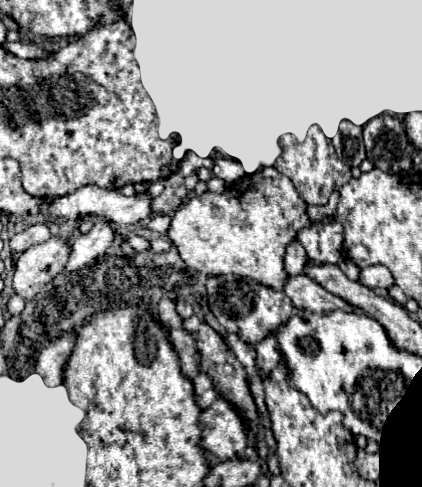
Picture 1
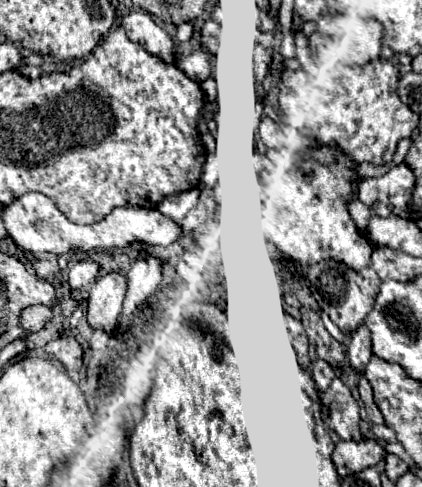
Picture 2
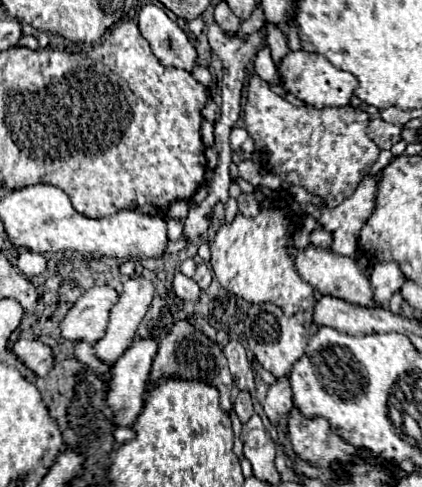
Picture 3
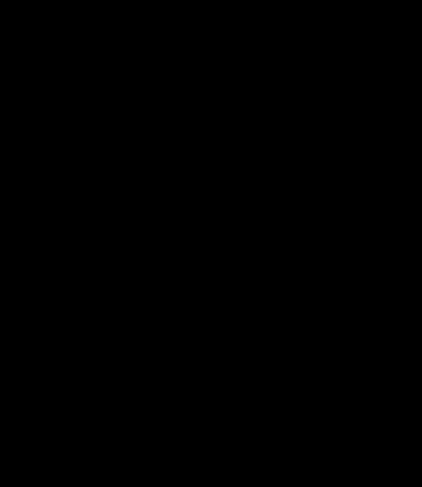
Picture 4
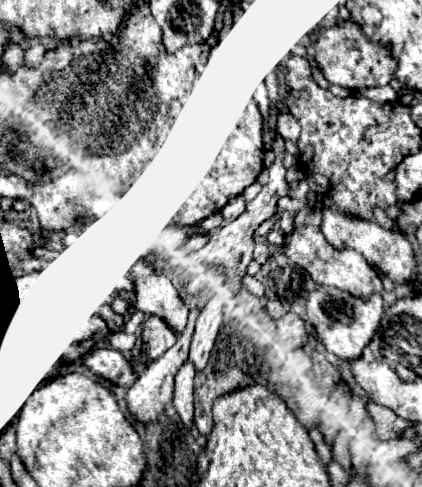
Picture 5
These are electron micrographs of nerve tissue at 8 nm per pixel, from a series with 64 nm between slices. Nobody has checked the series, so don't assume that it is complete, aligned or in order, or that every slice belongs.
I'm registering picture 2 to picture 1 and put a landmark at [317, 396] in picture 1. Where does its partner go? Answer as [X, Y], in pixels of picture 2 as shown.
[420, 363]

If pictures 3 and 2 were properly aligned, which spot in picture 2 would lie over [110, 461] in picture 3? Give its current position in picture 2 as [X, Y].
[135, 438]

